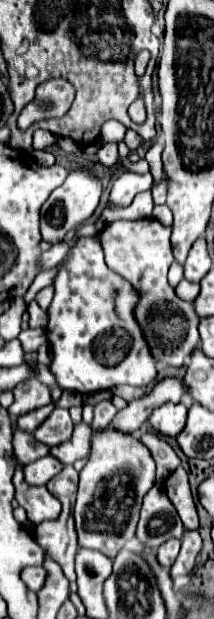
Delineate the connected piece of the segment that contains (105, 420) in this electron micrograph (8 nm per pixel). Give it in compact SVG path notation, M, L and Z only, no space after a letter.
M105 398L101 400L99 404L95 404L95 418L91 422L91 428L97 430L97 428L107 428L111 424L111 420L115 418L117 414L117 408L113 406L111 398Z

